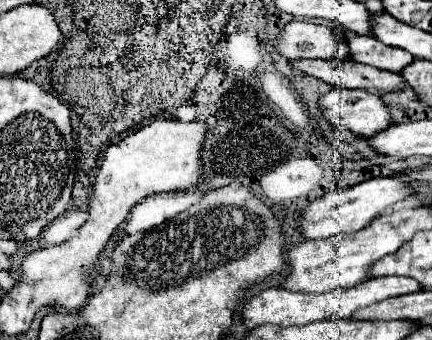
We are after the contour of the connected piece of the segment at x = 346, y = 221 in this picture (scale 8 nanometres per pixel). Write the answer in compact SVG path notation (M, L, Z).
M400 174L376 176L376 178L364 180L360 184L354 184L346 190L328 192L322 198L314 200L302 212L302 218L300 218L302 234L310 240L330 238L330 236L338 236L338 234L354 234L354 232L366 228L378 214L382 214L382 210L388 210L390 206L394 206L396 202L402 202L410 194L414 194L414 188L408 182L402 182Z

